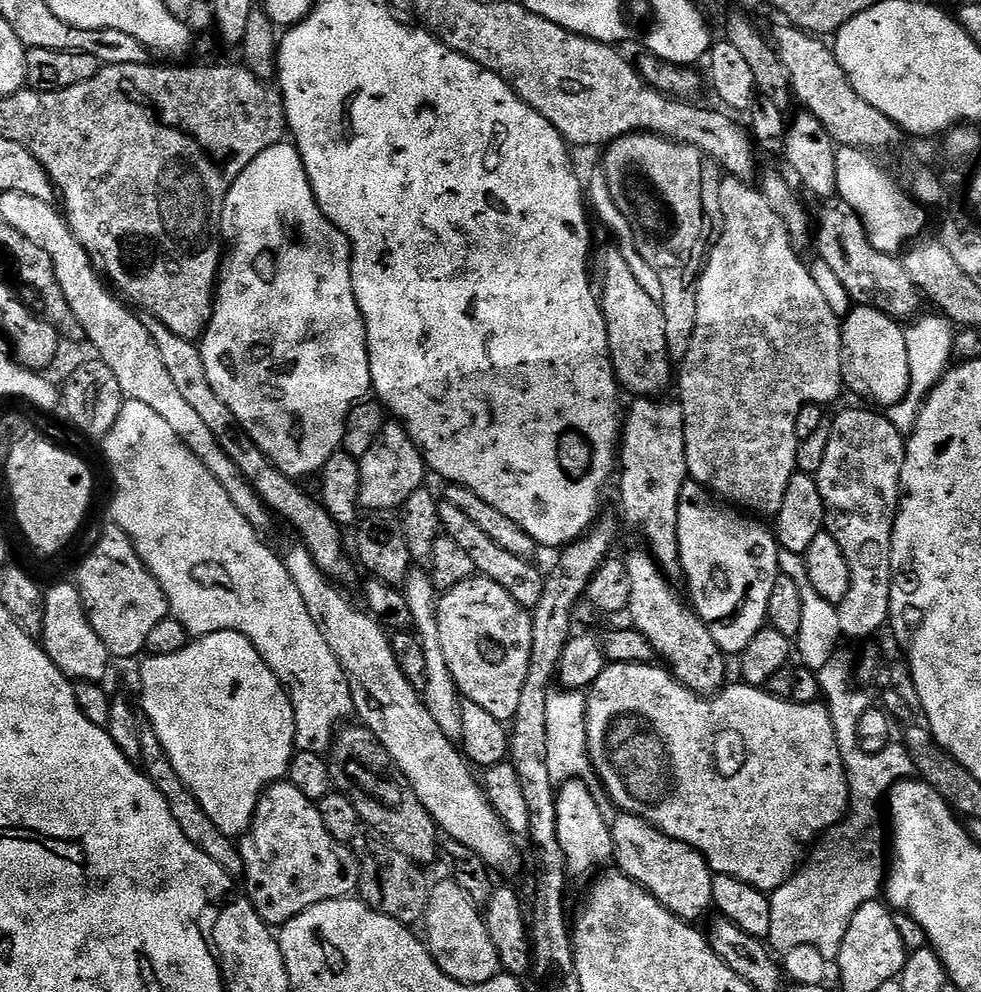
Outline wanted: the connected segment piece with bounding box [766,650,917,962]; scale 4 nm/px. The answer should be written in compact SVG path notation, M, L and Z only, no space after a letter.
M837 650L826 666L815 673L814 680L820 683L823 703L830 714L830 722L834 722L834 738L844 763L843 775L846 780L848 776L852 813L837 828L829 832L827 829L819 841L821 844L811 849L812 857L810 852L799 871L771 893L770 934L766 940L780 954L794 950L794 946L814 946L822 958L835 962L854 914L858 914L866 902L877 899L886 884L886 844L884 848L876 829L876 811L884 795L891 788L893 791L901 780L915 777L917 770L903 743L893 742L878 754L866 754L866 750L858 746L858 718L873 707L874 700L852 681L850 653Z

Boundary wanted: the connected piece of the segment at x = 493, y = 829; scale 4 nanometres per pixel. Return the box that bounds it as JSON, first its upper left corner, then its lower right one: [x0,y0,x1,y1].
[283,546,517,870]

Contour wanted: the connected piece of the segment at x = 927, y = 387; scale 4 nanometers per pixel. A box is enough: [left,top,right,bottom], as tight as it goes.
[886,314,956,438]

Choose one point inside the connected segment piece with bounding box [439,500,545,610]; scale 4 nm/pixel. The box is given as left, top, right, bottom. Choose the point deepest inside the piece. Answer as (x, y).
(520, 579)

